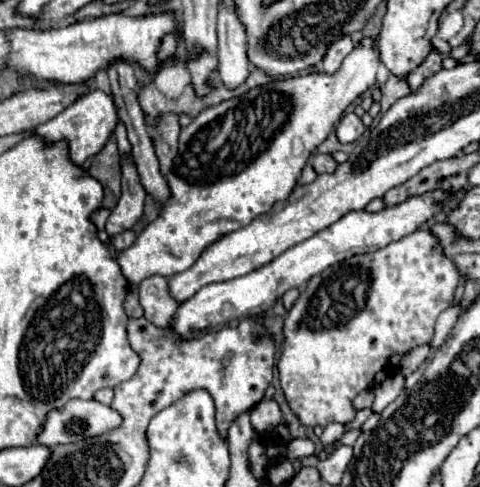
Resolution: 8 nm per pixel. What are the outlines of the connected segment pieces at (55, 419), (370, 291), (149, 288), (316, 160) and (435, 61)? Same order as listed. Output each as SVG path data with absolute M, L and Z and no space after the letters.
M71 398L63 408L51 410L47 414L47 420L43 422L43 428L37 436L37 442L47 446L47 448L57 446L57 444L71 444L71 442L79 442L79 440L85 440L85 438L91 438L91 436L99 436L107 430L117 428L119 424L121 424L121 416L111 406L105 406L97 400Z
M417 230L397 242L391 242L387 244L385 248L381 250L375 250L375 252L369 252L369 254L359 254L359 256L353 256L353 258L347 258L327 270L323 270L321 274L313 276L309 280L309 284L305 286L305 290L301 292L301 296L297 298L297 302L293 304L293 308L287 312L285 316L285 326L283 326L283 334L285 334L285 344L283 344L283 352L281 352L281 360L277 364L277 368L281 370L279 374L279 380L281 380L281 388L285 392L285 398L291 406L291 410L297 414L297 418L301 420L301 424L305 426L327 426L331 422L339 422L339 424L345 424L349 420L353 420L355 416L355 410L353 410L353 398L361 392L361 390L367 390L367 388L373 388L377 384L381 384L383 380L391 378L397 370L399 370L399 360L413 348L421 346L421 344L427 344L433 336L433 326L435 326L435 320L437 316L447 310L453 302L453 294L455 294L455 288L457 288L457 282L459 282L459 272L457 268L453 266L453 260L443 256L441 248L439 248L439 242L435 240L435 236L429 232L429 230Z
M149 276L139 284L139 304L145 312L145 318L159 328L165 328L171 322L171 316L179 306L169 296L167 278L163 276Z
M313 152L311 154L311 166L315 168L317 174L325 174L325 172L333 172L337 168L337 162L329 154Z
M433 50L433 52L429 52L429 56L407 76L407 82L409 82L411 90L415 92L429 76L433 76L433 74L439 72L439 70L441 70L441 56L439 56L437 50Z

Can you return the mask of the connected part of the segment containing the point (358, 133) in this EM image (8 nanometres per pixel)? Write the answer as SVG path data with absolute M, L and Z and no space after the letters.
M351 112L351 114L345 114L345 116L339 120L335 132L337 132L337 138L339 138L341 144L349 144L349 142L355 142L355 140L359 140L359 138L363 136L365 126L363 126L361 118Z

